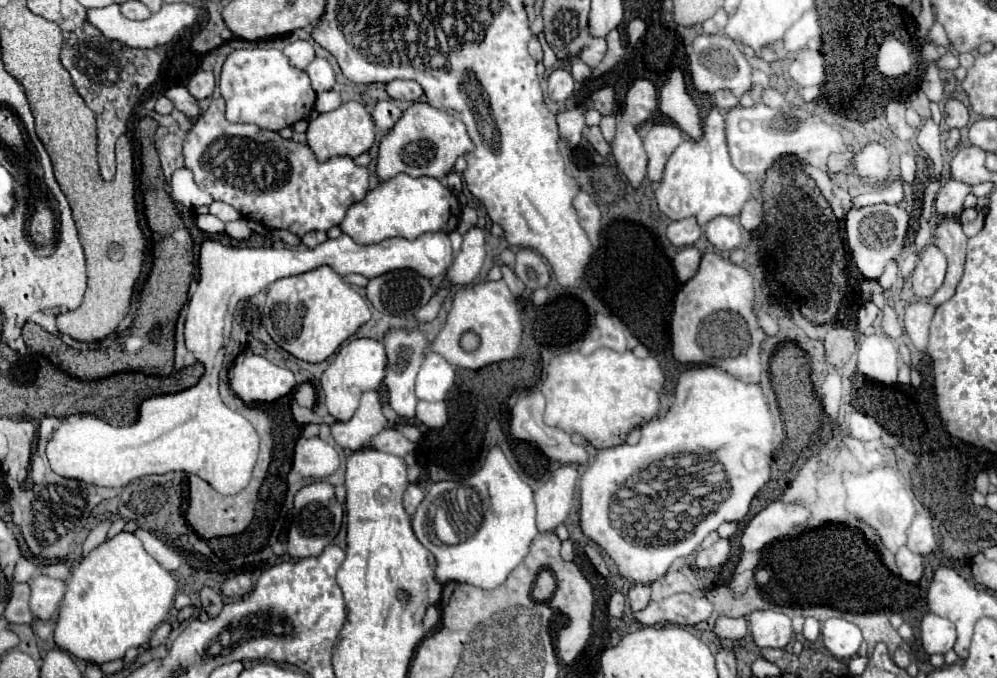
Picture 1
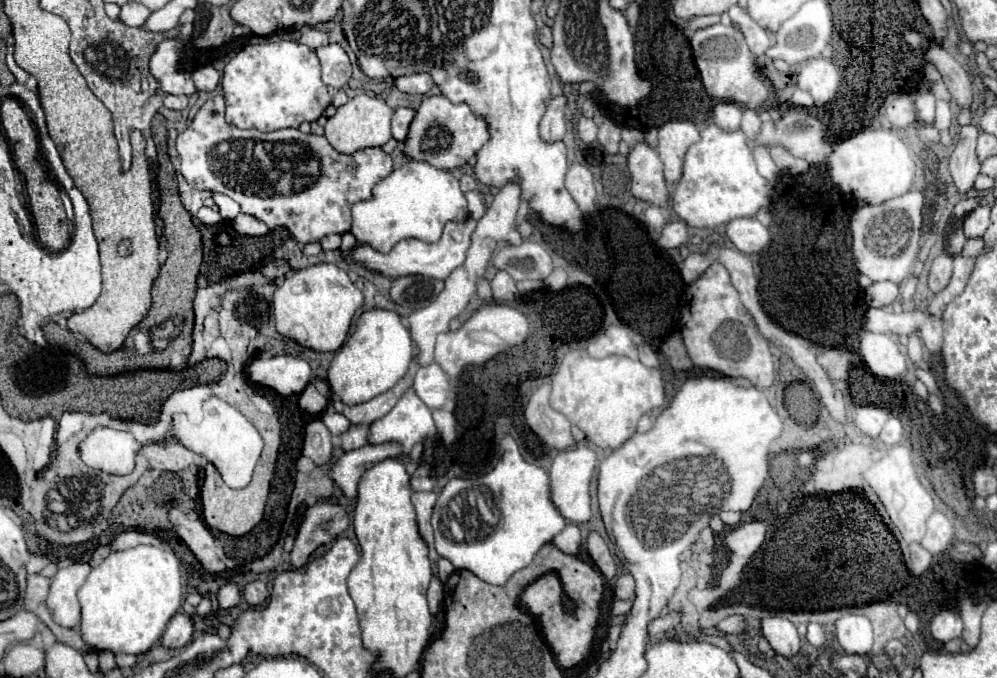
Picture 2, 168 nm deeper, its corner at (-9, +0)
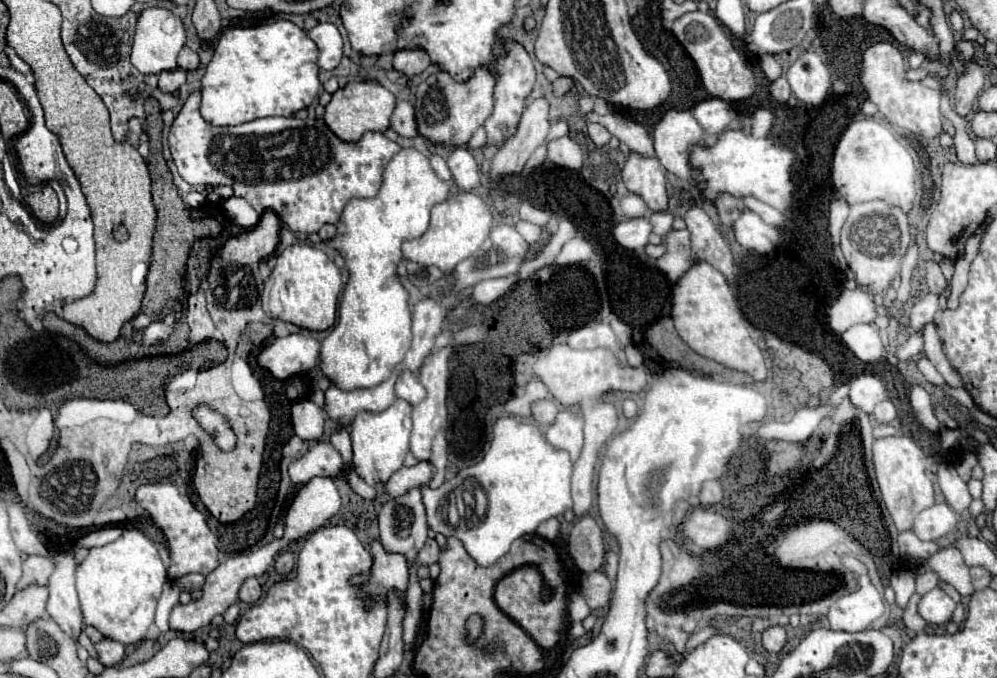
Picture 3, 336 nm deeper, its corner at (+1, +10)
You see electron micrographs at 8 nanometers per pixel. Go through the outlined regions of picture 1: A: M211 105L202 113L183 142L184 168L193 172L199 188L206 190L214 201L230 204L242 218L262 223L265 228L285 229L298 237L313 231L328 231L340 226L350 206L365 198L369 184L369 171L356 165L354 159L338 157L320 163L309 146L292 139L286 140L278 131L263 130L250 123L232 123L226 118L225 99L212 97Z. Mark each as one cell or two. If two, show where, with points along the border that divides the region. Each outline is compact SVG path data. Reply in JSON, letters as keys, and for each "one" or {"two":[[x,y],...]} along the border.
{"A":"one"}

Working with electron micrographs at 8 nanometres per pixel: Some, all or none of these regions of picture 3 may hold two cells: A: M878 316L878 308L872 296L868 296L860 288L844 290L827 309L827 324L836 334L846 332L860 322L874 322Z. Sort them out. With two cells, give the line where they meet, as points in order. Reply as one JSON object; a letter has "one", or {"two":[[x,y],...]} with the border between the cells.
{"A":"one"}

